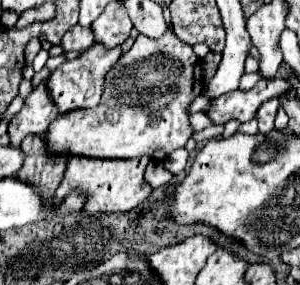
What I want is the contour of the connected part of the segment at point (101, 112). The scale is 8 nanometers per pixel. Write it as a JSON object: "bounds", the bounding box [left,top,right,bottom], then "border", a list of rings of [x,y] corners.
{"bounds":[47,24,203,160],"border":[[[167,24],[167,32],[155,40],[145,34],[135,38],[135,44],[129,52],[121,54],[115,62],[115,68],[107,72],[107,88],[103,92],[103,100],[95,108],[81,108],[75,112],[67,112],[67,116],[57,116],[47,130],[47,148],[53,154],[61,154],[63,150],[69,154],[83,154],[93,158],[137,158],[149,156],[151,160],[167,158],[173,150],[185,148],[187,140],[193,136],[193,128],[189,122],[189,104],[203,94],[203,62],[195,56],[193,46],[179,40],[171,24]]]}

